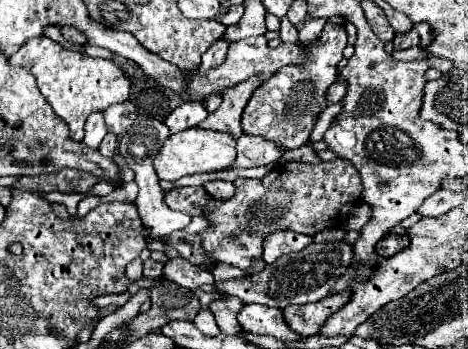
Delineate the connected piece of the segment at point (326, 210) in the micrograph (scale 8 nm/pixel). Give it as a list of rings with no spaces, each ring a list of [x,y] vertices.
[[[334,159],[330,163],[320,165],[304,165],[304,163],[286,163],[278,165],[274,171],[270,171],[262,179],[236,179],[236,193],[228,201],[212,201],[208,207],[208,221],[210,229],[204,233],[204,249],[210,259],[218,259],[220,263],[228,263],[244,271],[246,275],[254,273],[254,261],[262,261],[262,239],[270,231],[278,229],[292,229],[306,235],[316,235],[324,229],[342,229],[346,227],[346,219],[354,207],[354,203],[360,201],[362,193],[362,181],[356,171],[356,167],[346,159]]]

